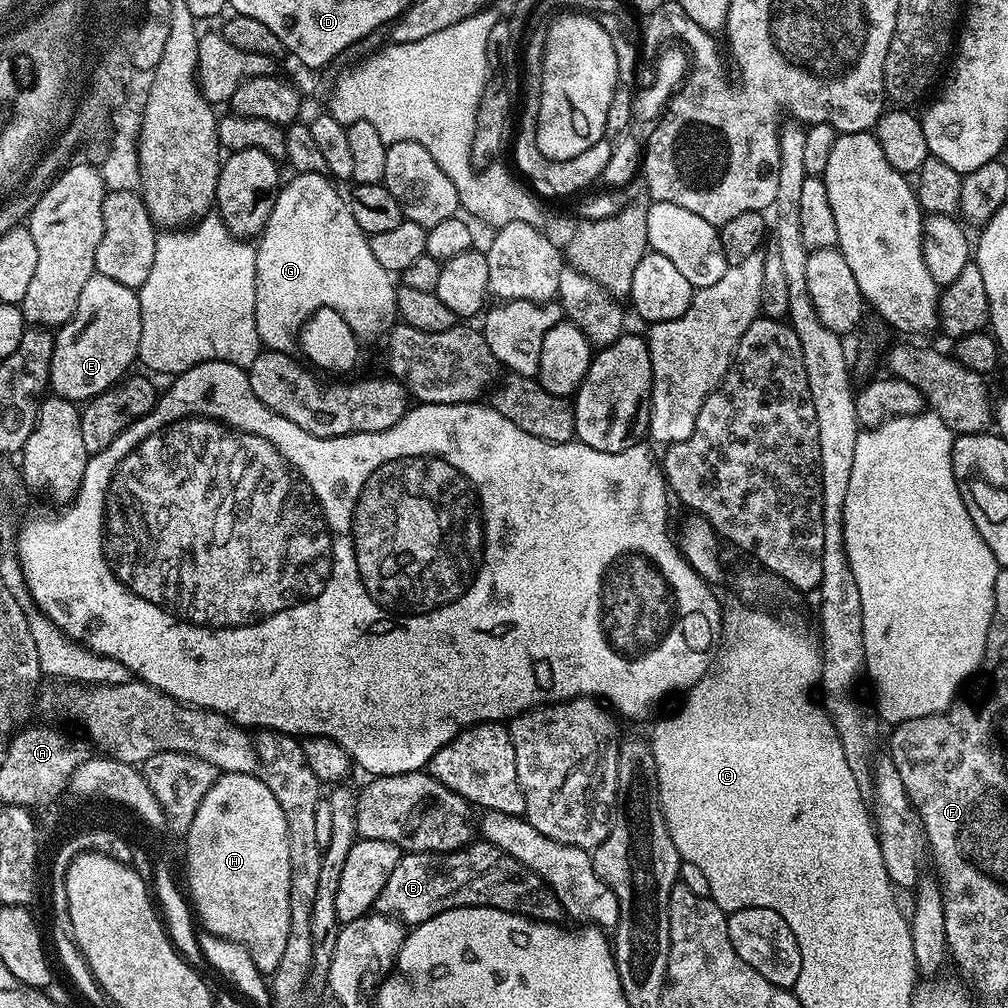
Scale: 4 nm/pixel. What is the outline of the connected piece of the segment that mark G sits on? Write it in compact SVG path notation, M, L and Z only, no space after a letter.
M302 173L293 175L292 178L293 180L289 184L287 181L281 187L279 194L276 196L274 210L270 214L270 218L266 222L263 232L260 233L256 244L256 325L258 326L261 345L270 352L288 352L291 349L291 344L292 346L294 344L294 337L299 333L300 328L306 323L308 317L322 307L330 307L331 310L336 310L346 320L350 330L356 333L357 337L383 337L398 320L396 310L397 285L395 283L392 284L392 280L394 280L393 273L387 272L381 263L374 258L373 251L368 245L369 237L364 235L364 231L358 226L358 222L354 222L354 214L350 214L350 206L347 199L342 195L342 192L336 189L339 187L325 173Z

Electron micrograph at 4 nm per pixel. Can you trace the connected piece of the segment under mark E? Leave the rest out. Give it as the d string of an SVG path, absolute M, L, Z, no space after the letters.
M93 274L90 278L90 282L86 282L86 286L82 289L82 298L78 298L78 306L74 310L74 314L70 317L66 323L60 325L58 331L55 333L56 345L54 346L54 354L52 355L52 361L50 362L50 374L48 375L48 383L51 391L55 395L66 398L73 402L87 402L95 398L98 394L102 394L111 388L113 384L119 384L121 380L125 379L128 367L133 363L137 363L140 354L140 339L142 338L142 310L140 309L140 297L137 289L127 288L122 286L122 282L114 282L114 278L106 278L99 274Z

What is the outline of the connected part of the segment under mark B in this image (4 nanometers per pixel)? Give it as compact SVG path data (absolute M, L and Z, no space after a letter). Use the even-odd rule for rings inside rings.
M473 842L453 852L404 852L394 870L390 870L390 876L382 886L374 908L377 913L391 916L408 926L418 926L432 916L455 908L497 908L517 912L530 920L549 922L563 921L566 916L554 890L541 876L534 874L534 870L522 866L518 858L498 850L487 842Z

